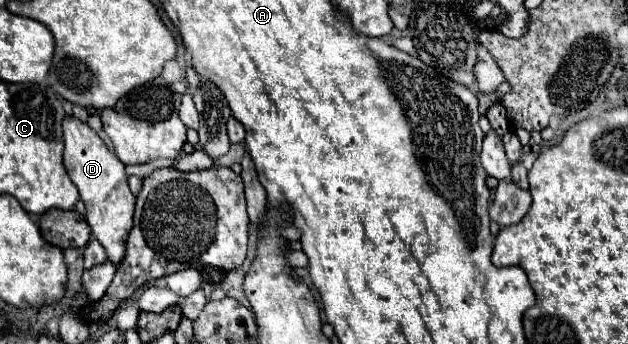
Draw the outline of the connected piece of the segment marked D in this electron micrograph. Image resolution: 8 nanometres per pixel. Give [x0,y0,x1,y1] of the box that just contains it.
[63,117,135,265]

